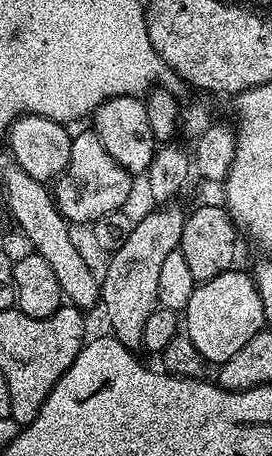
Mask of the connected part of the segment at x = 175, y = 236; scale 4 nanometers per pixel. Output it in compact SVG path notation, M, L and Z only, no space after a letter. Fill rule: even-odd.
M164 204L159 208L152 208L145 218L135 219L132 231L126 244L122 248L111 251L108 267L102 270L102 281L100 284L100 302L104 306L104 314L108 317L108 326L111 337L117 338L122 345L133 352L143 347L142 332L146 329L146 319L150 312L154 312L160 305L158 300L158 280L160 278L163 262L170 252L180 249L182 240L182 228L184 227L185 211L180 211L176 204Z

